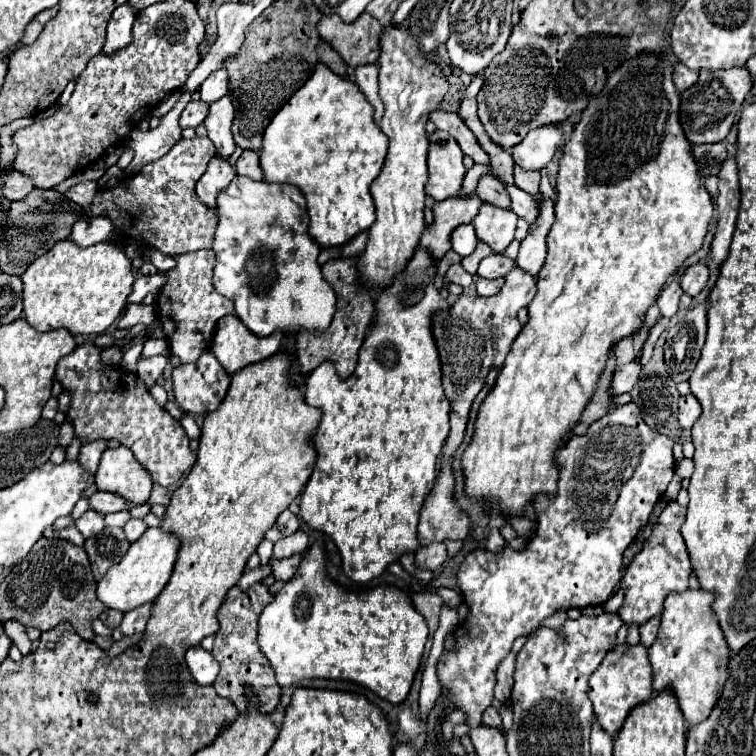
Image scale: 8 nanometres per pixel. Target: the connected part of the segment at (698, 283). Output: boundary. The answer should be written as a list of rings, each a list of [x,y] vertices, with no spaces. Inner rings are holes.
[[[694,263],[680,275],[680,287],[684,289],[684,293],[696,297],[706,287],[708,277],[710,277],[708,267],[704,263]]]

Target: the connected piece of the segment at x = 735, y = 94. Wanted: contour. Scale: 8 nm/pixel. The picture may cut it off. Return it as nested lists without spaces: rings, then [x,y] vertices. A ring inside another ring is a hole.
[[[732,67],[726,71],[700,71],[698,83],[690,87],[690,91],[682,93],[680,125],[686,133],[686,139],[692,145],[724,141],[750,89],[752,89],[752,77],[746,71],[746,67]]]

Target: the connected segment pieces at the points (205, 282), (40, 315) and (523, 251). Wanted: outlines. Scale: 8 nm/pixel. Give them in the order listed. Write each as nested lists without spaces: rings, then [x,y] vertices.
[[[196,251],[190,255],[178,255],[176,269],[168,271],[166,285],[158,291],[156,305],[158,315],[164,327],[164,333],[170,343],[172,355],[180,357],[182,363],[192,363],[212,345],[214,327],[220,317],[234,313],[230,299],[218,295],[212,285],[212,267],[214,267],[214,253],[212,251]]]
[[[68,239],[56,243],[48,253],[36,259],[20,279],[24,283],[24,295],[22,295],[24,319],[40,333],[64,327],[72,335],[100,335],[104,329],[108,329],[126,309],[128,295],[132,293],[132,283],[134,283],[132,265],[124,253],[124,245],[104,241],[84,249],[84,247],[74,247],[74,243],[70,243]]]
[[[540,201],[540,215],[536,223],[530,225],[528,237],[520,245],[520,253],[516,259],[516,265],[530,273],[538,275],[546,261],[546,235],[554,223],[554,203],[552,201]]]

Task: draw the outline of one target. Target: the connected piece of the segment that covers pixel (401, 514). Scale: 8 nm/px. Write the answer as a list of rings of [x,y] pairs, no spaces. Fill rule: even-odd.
[[[418,247],[408,267],[378,295],[376,321],[364,339],[356,371],[342,381],[332,363],[322,363],[306,381],[304,399],[308,405],[322,411],[322,419],[312,433],[312,445],[318,457],[302,493],[300,515],[314,531],[322,531],[334,539],[342,557],[342,569],[356,583],[370,583],[380,577],[390,563],[398,561],[404,553],[416,551],[420,545],[416,533],[418,515],[434,485],[436,459],[450,429],[450,405],[442,391],[440,359],[434,339],[430,339],[430,315],[434,315],[436,309],[446,309],[448,303],[440,297],[434,285],[434,275],[436,263]],[[420,285],[426,285],[422,301],[408,307],[402,305],[402,295]]]

